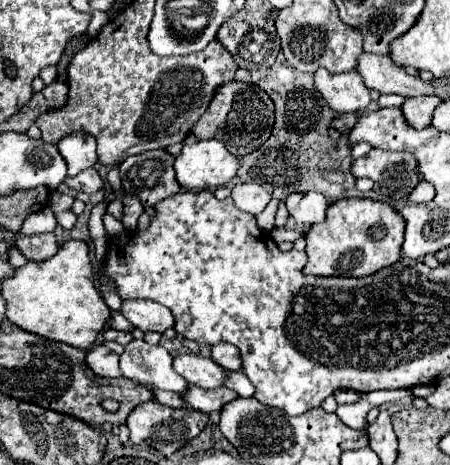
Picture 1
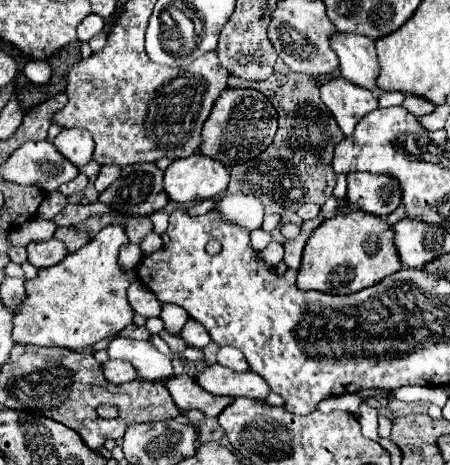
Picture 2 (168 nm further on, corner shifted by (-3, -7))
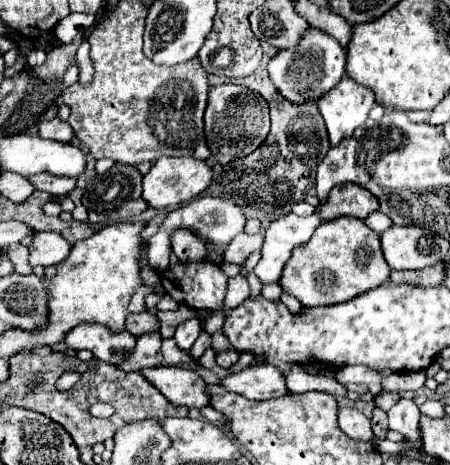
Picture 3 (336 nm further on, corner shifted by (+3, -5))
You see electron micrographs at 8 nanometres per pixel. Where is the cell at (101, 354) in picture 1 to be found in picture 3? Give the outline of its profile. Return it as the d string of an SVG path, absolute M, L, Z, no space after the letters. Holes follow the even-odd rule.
M147 333L137 339L135 351L119 367L123 371L141 371L145 367L159 367L159 365L163 365L161 335Z

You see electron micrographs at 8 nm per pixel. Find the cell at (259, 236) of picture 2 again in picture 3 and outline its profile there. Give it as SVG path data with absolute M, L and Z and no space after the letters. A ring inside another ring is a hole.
M239 233L231 243L229 249L225 251L225 261L241 265L253 251L259 251L263 245L263 237L261 235L247 235L247 233Z

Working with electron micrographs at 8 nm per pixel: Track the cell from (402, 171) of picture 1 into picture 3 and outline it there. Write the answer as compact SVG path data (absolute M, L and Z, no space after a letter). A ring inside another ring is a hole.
M345 183L345 185L337 185L329 191L329 197L325 203L319 205L317 215L325 223L325 221L331 221L337 217L365 219L369 213L373 213L377 209L379 209L379 203L367 189L361 189L361 185Z

